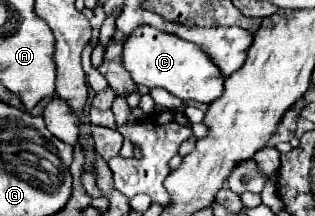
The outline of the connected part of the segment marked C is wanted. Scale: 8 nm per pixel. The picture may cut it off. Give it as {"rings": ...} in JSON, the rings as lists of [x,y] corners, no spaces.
{"rings":[[[138,27],[132,31],[124,43],[124,67],[130,71],[136,85],[146,87],[162,87],[168,93],[184,99],[184,101],[198,101],[198,103],[214,103],[222,95],[224,75],[212,63],[206,53],[190,41],[182,41],[176,35],[158,31],[154,27]]]}

